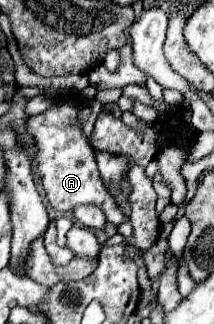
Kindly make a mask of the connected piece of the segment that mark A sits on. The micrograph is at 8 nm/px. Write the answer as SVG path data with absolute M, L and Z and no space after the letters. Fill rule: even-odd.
M64 102L64 104L52 106L46 114L28 118L28 132L32 134L38 146L38 172L40 172L50 206L62 212L72 212L80 204L98 206L110 224L120 226L126 220L114 196L111 196L110 192L104 188L98 166L96 166L94 150L88 144L88 138L82 136L78 128L78 106Z

